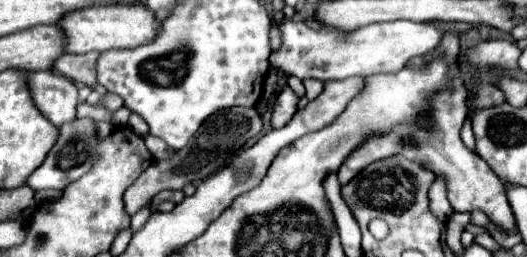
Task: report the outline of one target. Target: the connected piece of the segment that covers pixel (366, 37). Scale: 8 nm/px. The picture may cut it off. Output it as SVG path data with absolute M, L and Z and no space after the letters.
M283 20L279 26L283 34L283 44L277 52L271 54L269 62L285 72L287 76L297 76L301 80L317 78L317 80L343 80L349 76L373 76L373 74L387 74L399 72L405 64L415 56L429 54L435 46L441 44L443 36L447 34L443 28L435 26L433 22L413 22L413 20L393 20L371 24L359 28L351 34L343 34L341 30L327 32L327 30L311 30L303 22Z

